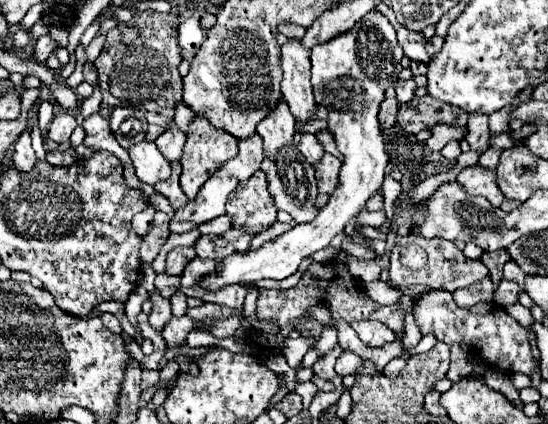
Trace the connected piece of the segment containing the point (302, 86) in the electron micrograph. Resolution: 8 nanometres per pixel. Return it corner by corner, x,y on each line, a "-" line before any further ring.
290,40
282,46
280,68
284,72
282,96
296,118
296,126
302,128
314,118
318,102
314,100
310,84
310,52
302,48
300,40

